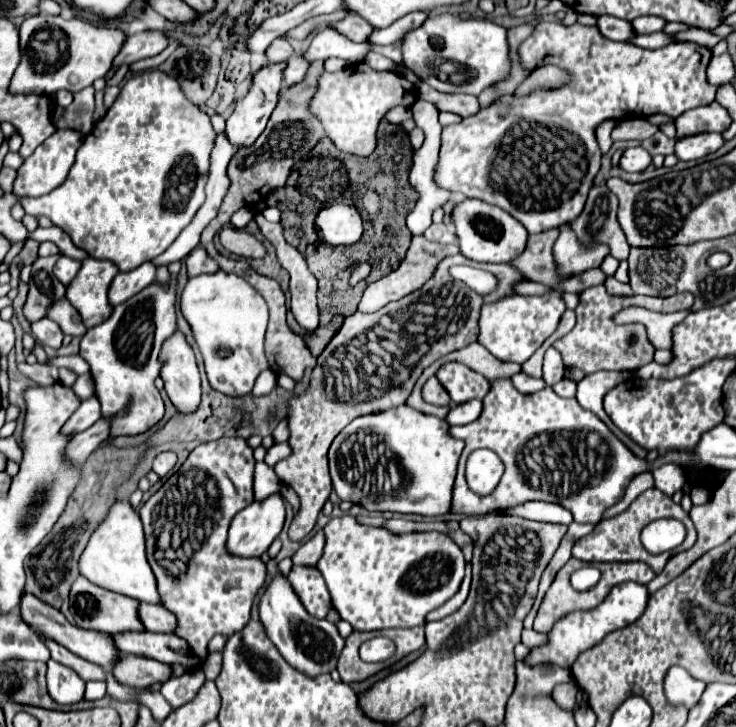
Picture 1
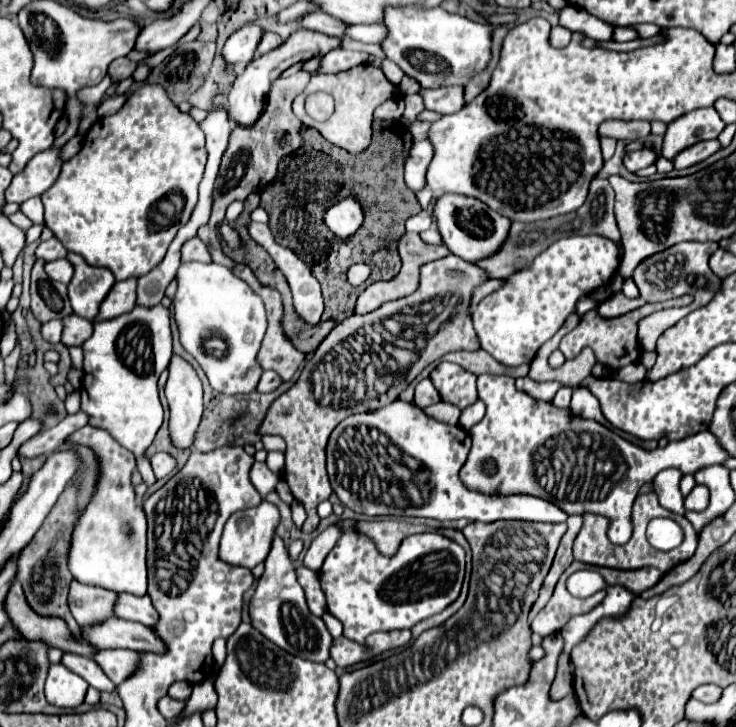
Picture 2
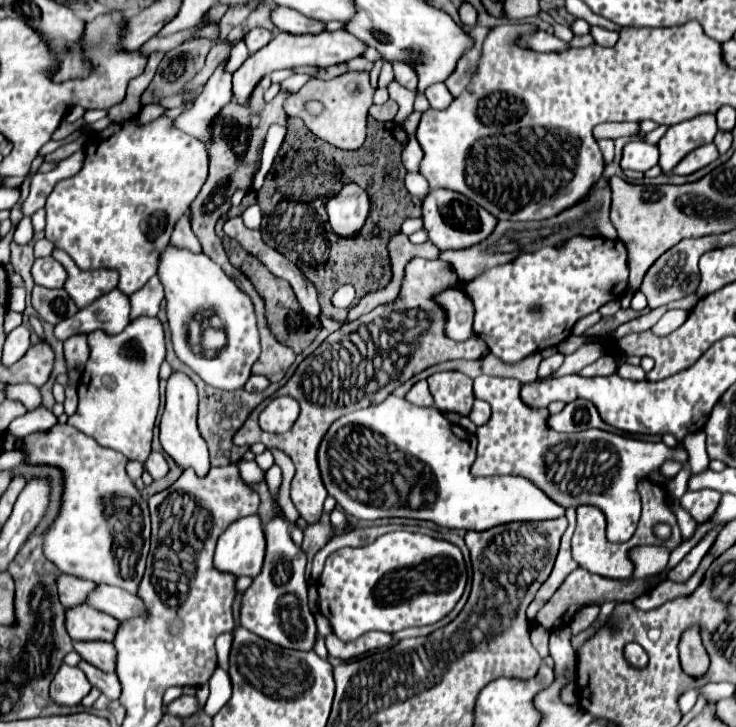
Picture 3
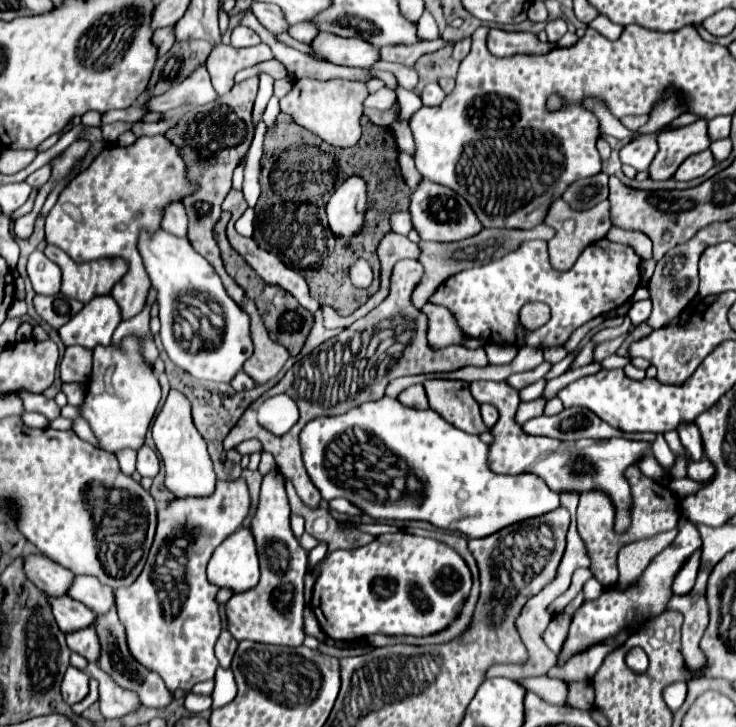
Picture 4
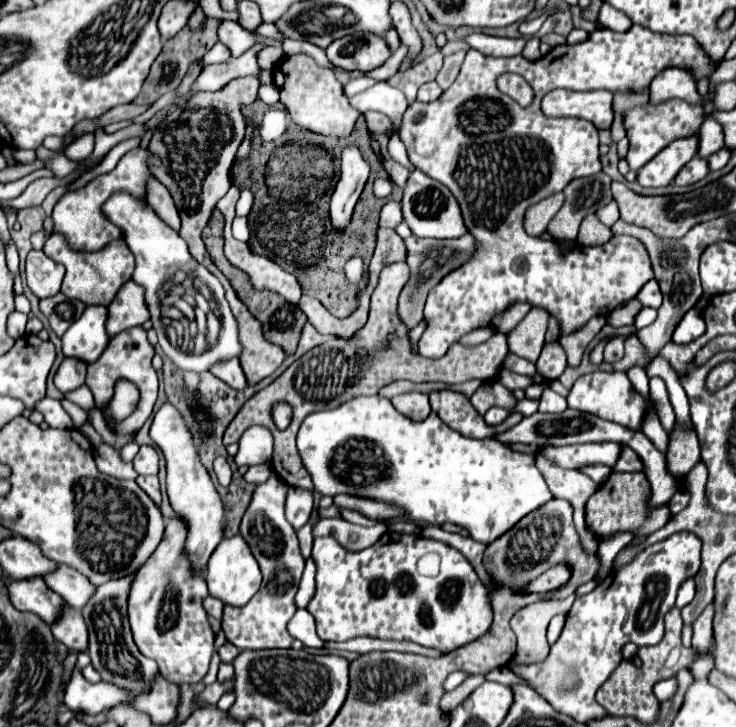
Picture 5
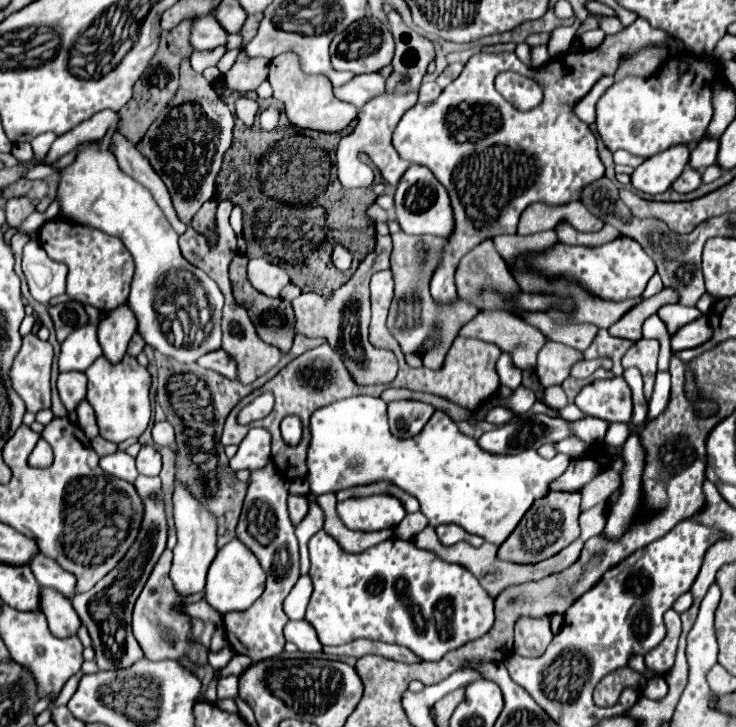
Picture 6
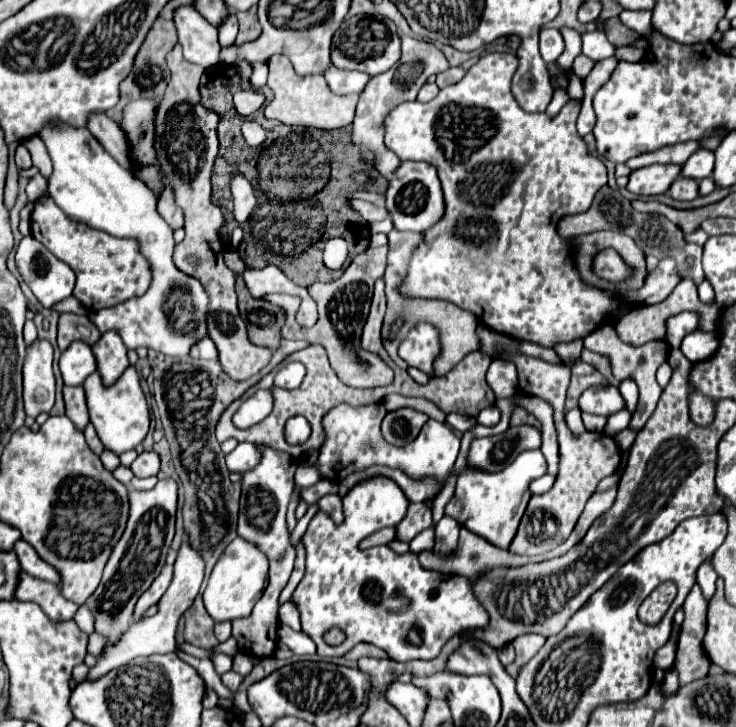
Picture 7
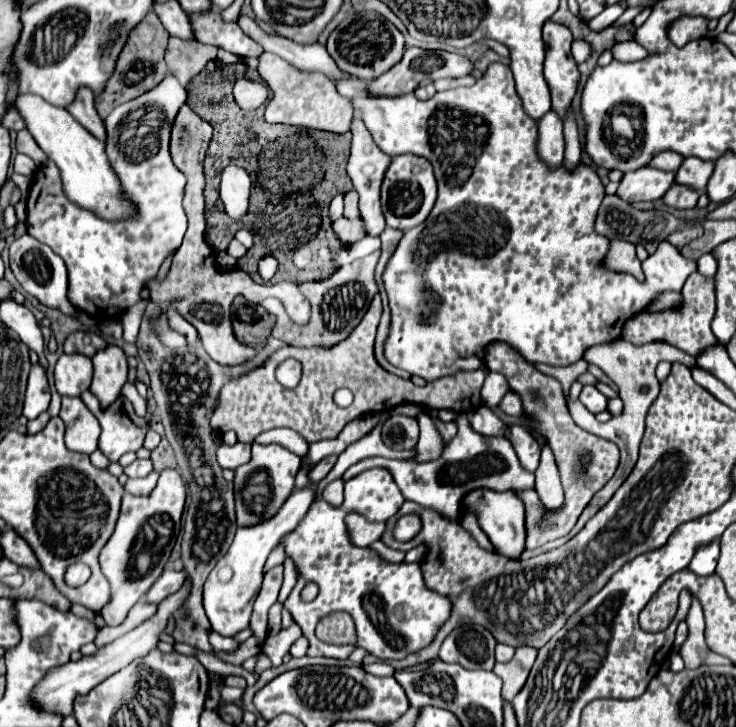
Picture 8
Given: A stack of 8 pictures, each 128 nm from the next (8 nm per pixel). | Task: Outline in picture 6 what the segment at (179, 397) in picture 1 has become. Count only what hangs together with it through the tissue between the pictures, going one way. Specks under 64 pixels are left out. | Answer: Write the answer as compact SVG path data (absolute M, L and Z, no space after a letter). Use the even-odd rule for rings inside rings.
M160 420L154 422L152 426L152 438L158 446L166 446L176 454L176 432L172 428L172 424L168 424L168 420ZM178 478L174 480L172 502L174 502L174 524L176 524L178 542L174 546L174 564L170 570L170 578L174 582L174 588L182 596L188 596L188 594L204 590L208 566L212 564L212 560L218 552L216 516L212 516L212 512L208 512L208 508L204 508L204 504L200 504L196 500L196 496L192 496L192 492L188 492L188 486Z

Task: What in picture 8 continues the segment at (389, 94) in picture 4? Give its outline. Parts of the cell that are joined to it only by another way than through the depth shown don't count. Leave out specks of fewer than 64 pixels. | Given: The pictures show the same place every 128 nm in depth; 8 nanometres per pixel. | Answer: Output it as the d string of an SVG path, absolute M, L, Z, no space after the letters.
M240 16L238 18L238 26L244 28L244 32L254 38L266 52L274 52L278 56L282 56L284 60L288 60L294 68L304 70L304 72L322 72L328 78L336 80L344 80L344 76L348 76L346 72L340 72L340 68L336 68L336 62L332 60L332 56L326 52L326 48L322 44L314 44L314 46L302 46L302 44L294 44L288 38L282 38L274 32L266 32L262 30L252 18L248 16Z

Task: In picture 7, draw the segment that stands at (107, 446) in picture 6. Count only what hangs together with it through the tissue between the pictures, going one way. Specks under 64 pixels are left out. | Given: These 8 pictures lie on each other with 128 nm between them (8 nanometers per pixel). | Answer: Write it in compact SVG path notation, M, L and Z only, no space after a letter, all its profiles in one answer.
M104 449L102 454L100 455L100 459L103 466L111 472L120 465L119 456L108 449Z

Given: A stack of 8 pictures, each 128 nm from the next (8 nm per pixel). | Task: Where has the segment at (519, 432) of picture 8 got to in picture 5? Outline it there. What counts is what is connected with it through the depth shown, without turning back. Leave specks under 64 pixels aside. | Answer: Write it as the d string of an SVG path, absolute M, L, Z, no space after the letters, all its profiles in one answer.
M358 396L336 410L322 410L306 416L296 442L302 462L312 476L314 490L322 496L350 494L384 504L396 504L398 508L404 508L404 516L408 520L422 520L434 526L450 522L464 528L482 544L496 540L526 514L552 500L552 492L548 490L540 470L534 466L532 456L512 452L496 438L476 440L460 436L460 432L452 432L436 412L430 412L422 422L408 420L408 416L396 412L392 402L382 396Z

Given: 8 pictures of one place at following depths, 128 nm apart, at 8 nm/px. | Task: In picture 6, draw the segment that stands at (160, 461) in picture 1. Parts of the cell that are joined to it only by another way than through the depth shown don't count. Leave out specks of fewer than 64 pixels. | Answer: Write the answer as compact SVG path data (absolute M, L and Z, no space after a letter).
M142 446L140 454L136 456L136 468L144 476L158 476L160 474L160 452L154 446Z

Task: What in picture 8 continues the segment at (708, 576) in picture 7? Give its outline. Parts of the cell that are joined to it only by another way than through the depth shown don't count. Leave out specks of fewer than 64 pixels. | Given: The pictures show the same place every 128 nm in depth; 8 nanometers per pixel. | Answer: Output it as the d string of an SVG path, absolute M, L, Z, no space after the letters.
M716 540L716 542L708 544L708 546L698 548L694 558L692 558L692 564L688 568L698 576L710 576L710 574L714 574L714 568L716 568L716 562L718 562L718 554L720 554L720 544Z

